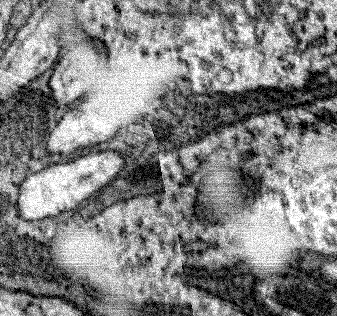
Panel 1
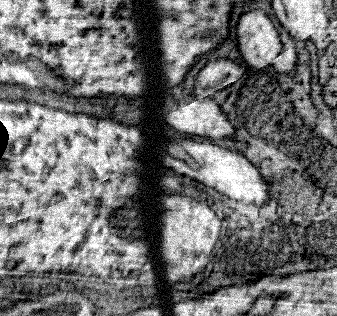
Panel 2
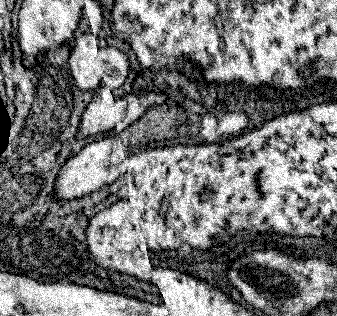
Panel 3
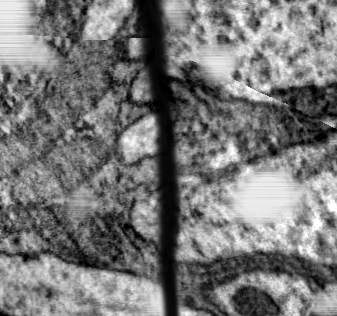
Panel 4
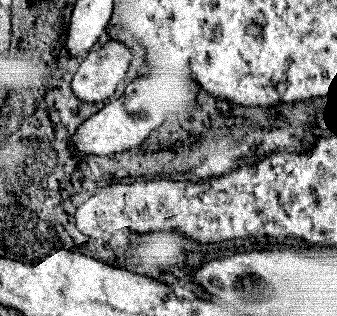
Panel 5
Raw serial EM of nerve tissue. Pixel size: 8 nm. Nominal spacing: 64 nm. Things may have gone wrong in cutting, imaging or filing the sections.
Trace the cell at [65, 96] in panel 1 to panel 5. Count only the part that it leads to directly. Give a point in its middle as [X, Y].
[92, 14]

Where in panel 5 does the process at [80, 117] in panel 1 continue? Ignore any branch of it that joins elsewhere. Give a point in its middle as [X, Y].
[105, 69]

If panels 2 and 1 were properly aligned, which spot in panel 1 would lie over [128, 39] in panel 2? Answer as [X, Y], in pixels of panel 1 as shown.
[260, 33]

